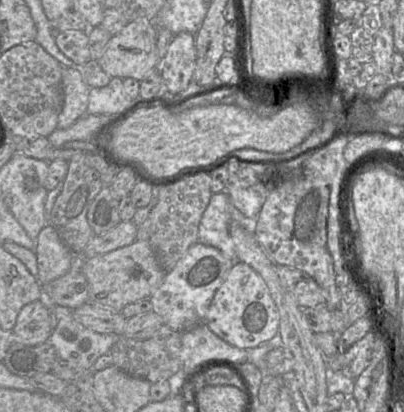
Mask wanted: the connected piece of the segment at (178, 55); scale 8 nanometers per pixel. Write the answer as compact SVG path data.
M181 32L174 35L157 69L169 93L177 94L187 89L192 82L196 64L195 35Z

